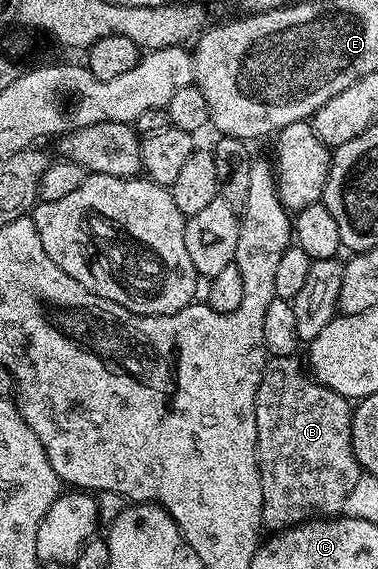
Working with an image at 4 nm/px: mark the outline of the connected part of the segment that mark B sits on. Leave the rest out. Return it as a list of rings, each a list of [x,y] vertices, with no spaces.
[[[271,358],[256,393],[256,449],[264,493],[262,525],[271,532],[312,519],[341,516],[360,474],[352,449],[351,400],[311,377],[296,360]]]

